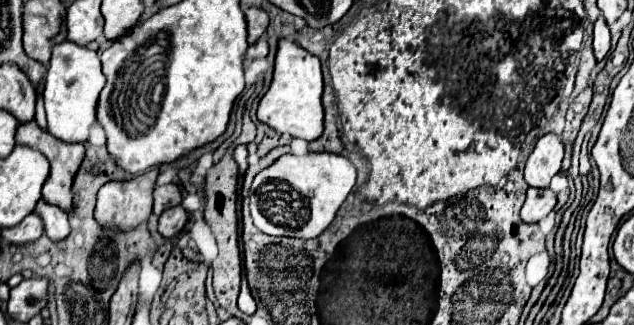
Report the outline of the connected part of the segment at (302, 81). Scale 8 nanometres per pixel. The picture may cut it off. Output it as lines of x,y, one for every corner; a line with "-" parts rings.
280,39
274,63
274,77
270,89
260,99
258,119
278,133
288,133
292,137
300,137
306,141
318,139
322,135
322,69
320,59
306,49
302,49
292,39

